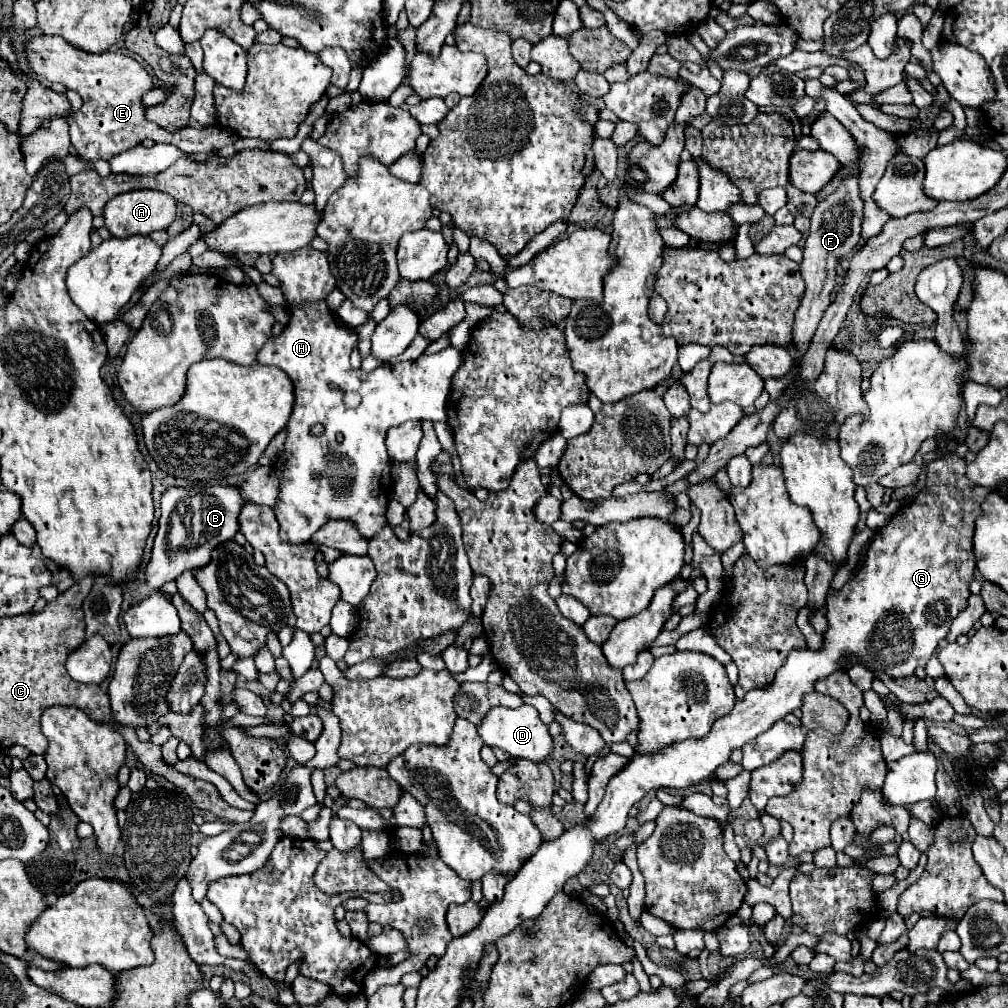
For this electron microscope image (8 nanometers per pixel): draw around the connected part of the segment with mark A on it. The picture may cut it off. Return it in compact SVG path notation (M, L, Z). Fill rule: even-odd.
M129 191L129 193L123 193L123 195L117 195L113 199L107 201L105 205L105 227L109 229L109 233L113 237L127 237L127 235L135 235L135 233L141 233L141 235L149 235L153 231L159 231L159 229L167 229L173 219L175 219L175 201L173 197L161 193L161 191Z

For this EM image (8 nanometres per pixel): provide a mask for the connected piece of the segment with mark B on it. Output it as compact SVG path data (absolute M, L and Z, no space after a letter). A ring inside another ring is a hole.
M193 483L187 487L171 487L161 497L161 517L159 517L159 531L153 543L151 561L147 563L147 583L151 587L161 587L167 581L177 579L183 571L201 569L211 561L211 553L221 543L233 541L239 533L239 513L247 501L243 499L239 487L229 485L207 485L207 483ZM173 525L185 525L183 541L171 543L171 529Z

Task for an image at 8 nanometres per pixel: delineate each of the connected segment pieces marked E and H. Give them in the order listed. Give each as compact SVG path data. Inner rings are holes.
M47 35L35 37L29 43L27 51L29 63L37 75L45 77L47 81L63 83L67 89L73 89L81 95L83 107L79 109L79 113L75 113L73 121L69 121L69 133L71 145L87 161L109 161L115 155L141 145L141 141L145 139L153 139L155 143L173 143L187 153L209 153L223 149L229 143L235 143L233 133L223 131L219 125L202 129L187 126L171 133L145 121L143 93L153 89L153 79L145 71L145 67L139 65L131 55L117 55L109 51L101 55L91 55L71 47L61 37Z
M299 249L293 253L277 253L273 257L271 273L281 281L281 291L285 295L290 312L289 323L283 333L273 341L267 341L257 353L261 365L275 365L283 369L295 385L295 407L287 423L287 441L285 449L273 463L273 473L281 481L281 493L277 505L273 507L277 521L281 525L283 541L307 543L317 529L327 519L349 519L355 521L359 533L373 537L387 521L387 467L390 465L385 438L391 427L397 427L405 421L445 421L445 403L451 389L451 377L461 365L461 353L453 347L447 347L435 355L421 355L417 361L407 363L386 363L371 373L355 369L349 365L349 355L357 345L357 331L339 323L325 305L325 297L337 287L335 277L329 271L329 261L325 251L317 249ZM345 397L361 397L357 407L347 407ZM321 423L325 431L313 435L311 427ZM337 433L343 433L343 443L337 443ZM315 473L321 473L317 479Z

